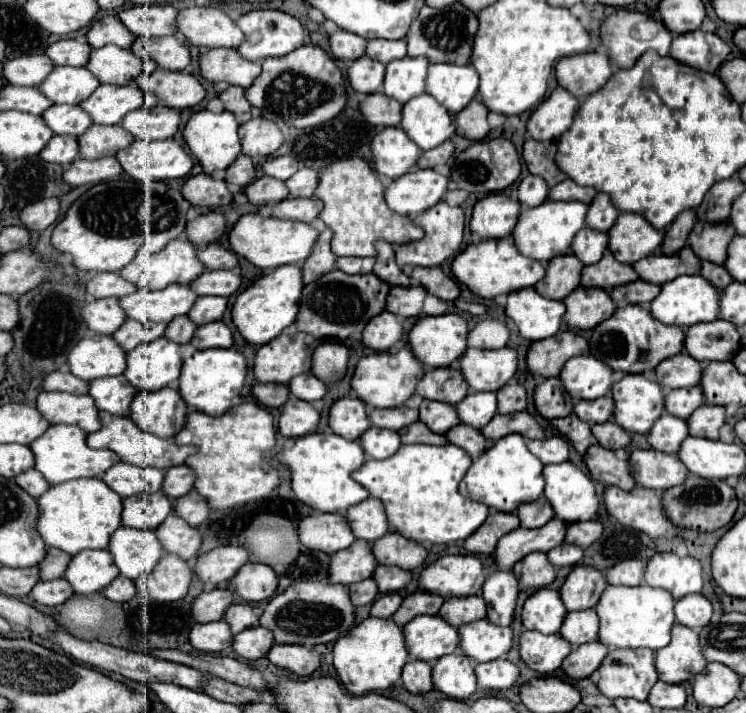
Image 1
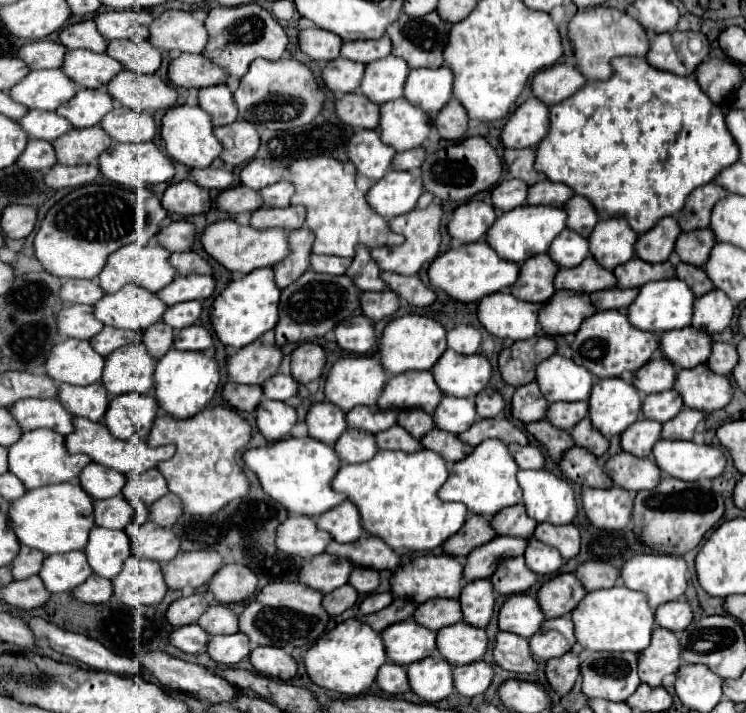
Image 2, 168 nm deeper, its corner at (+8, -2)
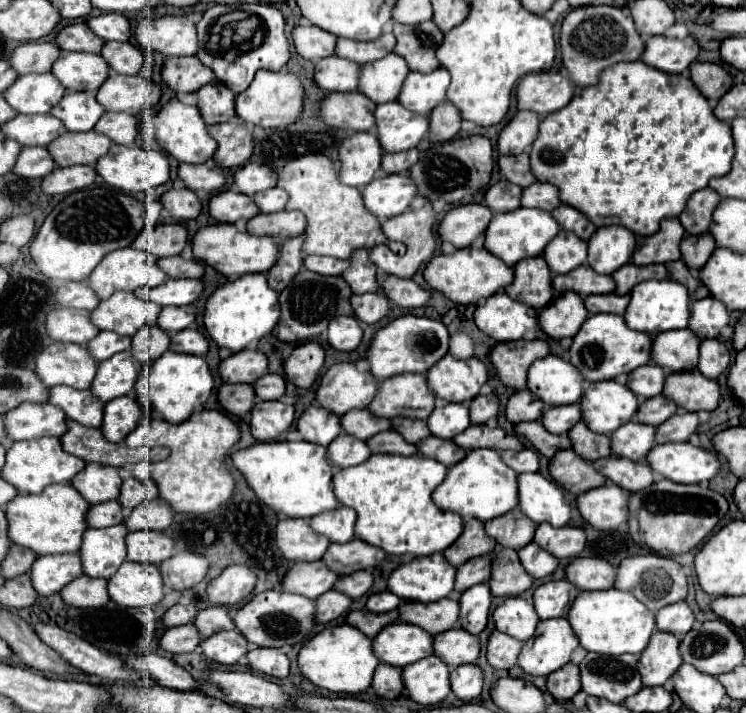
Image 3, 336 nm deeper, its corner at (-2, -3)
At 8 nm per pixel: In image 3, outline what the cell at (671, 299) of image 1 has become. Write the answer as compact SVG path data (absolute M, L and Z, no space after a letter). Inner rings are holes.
M673 279L663 281L643 281L631 291L631 303L623 315L627 327L643 331L649 335L669 331L669 329L687 329L691 317L691 299L685 285L679 285Z

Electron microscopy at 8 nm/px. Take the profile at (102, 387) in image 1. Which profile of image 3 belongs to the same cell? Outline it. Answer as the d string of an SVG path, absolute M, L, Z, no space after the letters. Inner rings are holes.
M53 387L49 403L61 407L69 419L89 425L89 427L99 427L103 419L103 403L95 401L95 395L79 389L69 389L69 387Z

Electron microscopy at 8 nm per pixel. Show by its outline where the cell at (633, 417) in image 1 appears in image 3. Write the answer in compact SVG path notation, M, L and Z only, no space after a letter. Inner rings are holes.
M599 381L591 383L581 399L583 421L595 433L611 435L615 429L633 419L639 409L637 395L625 383Z

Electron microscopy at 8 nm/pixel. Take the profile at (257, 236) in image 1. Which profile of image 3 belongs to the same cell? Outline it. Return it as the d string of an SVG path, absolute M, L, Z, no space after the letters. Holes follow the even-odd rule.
M219 223L219 225L209 225L201 227L195 237L193 237L193 255L207 265L215 267L219 273L235 279L247 273L265 273L269 271L277 257L279 257L279 243L273 237L255 237L249 233L237 231L235 225L231 223Z

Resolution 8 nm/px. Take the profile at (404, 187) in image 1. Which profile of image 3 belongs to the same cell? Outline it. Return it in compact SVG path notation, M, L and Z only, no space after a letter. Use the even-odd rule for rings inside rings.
M397 173L373 179L363 189L363 203L375 217L385 221L409 211L409 205L415 195L415 181L411 181L407 173Z

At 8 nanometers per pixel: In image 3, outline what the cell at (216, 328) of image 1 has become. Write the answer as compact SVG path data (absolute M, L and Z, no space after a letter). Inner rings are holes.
M183 329L173 339L171 349L177 353L191 353L191 355L207 355L209 341L207 337L197 329Z

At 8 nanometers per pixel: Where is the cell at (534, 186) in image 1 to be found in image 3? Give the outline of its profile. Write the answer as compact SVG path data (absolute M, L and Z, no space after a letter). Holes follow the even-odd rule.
M499 181L485 193L485 201L493 213L507 213L521 207L521 195L523 189L519 185L509 181Z

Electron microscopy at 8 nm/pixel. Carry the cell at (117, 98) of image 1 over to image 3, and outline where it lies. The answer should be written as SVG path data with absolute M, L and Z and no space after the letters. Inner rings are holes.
M89 91L67 93L63 101L51 109L51 115L61 119L67 131L91 131L103 113L103 105L99 105L95 93Z

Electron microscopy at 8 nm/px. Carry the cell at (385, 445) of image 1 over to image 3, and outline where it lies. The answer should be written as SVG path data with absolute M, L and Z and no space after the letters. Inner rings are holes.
M343 433L335 441L331 441L331 445L327 447L327 457L337 469L339 467L345 469L345 467L353 467L367 461L371 457L371 451L367 449L365 441L359 441Z

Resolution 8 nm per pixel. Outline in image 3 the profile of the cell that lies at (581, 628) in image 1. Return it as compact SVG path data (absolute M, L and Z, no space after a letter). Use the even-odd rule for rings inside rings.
M567 619L539 621L535 637L521 649L519 667L529 675L547 677L549 673L569 663L577 645L579 639Z

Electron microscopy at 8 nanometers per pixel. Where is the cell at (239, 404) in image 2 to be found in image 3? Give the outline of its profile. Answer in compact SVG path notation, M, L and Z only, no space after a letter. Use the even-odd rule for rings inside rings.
M223 383L219 387L217 397L219 397L219 403L223 405L223 409L229 411L231 415L237 415L237 417L247 415L255 405L253 385L229 385L229 383Z

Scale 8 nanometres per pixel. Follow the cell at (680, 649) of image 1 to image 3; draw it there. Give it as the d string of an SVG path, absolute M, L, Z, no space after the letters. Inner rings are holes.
M655 631L647 649L639 657L639 673L643 685L663 685L683 663L679 639L673 633Z

